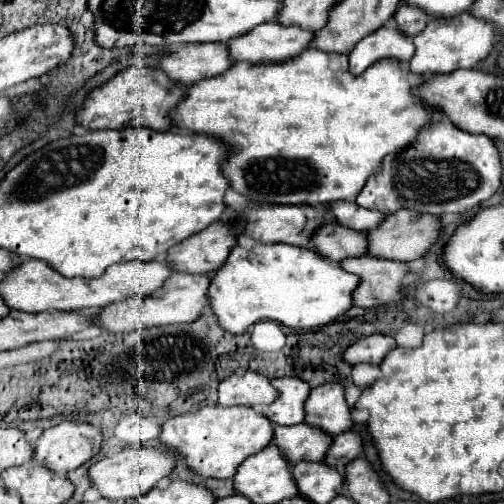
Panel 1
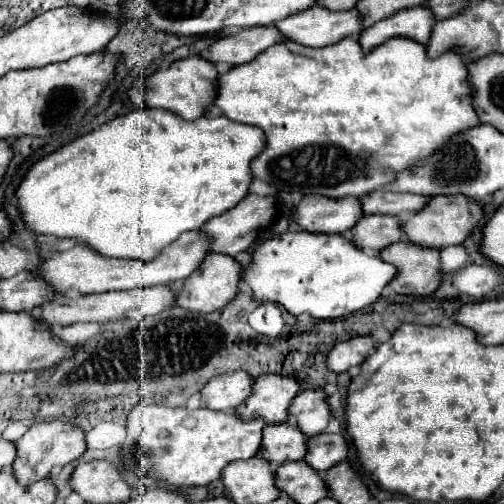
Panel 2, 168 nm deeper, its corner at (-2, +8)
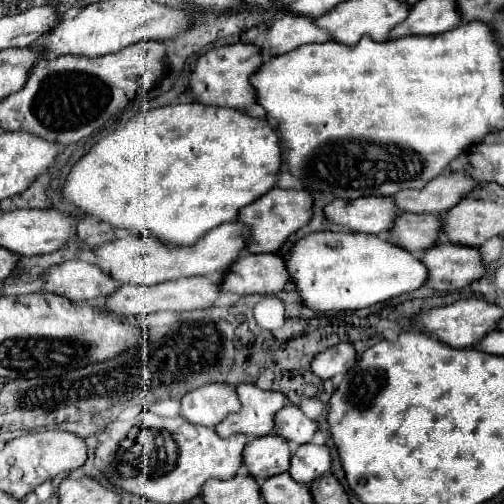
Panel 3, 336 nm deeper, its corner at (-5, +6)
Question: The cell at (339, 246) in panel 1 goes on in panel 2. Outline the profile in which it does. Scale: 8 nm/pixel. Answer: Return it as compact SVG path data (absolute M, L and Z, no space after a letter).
M362 216L356 222L356 226L350 230L350 234L352 234L352 242L368 254L376 254L380 248L386 248L388 244L394 244L402 238L400 220L394 216Z

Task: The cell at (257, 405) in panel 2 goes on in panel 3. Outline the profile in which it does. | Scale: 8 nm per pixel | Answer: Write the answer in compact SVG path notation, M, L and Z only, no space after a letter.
M239 384L235 392L239 396L241 410L227 414L225 420L215 426L215 432L221 438L231 434L247 434L249 438L271 434L275 412L283 408L287 396L283 392L261 390L255 384Z

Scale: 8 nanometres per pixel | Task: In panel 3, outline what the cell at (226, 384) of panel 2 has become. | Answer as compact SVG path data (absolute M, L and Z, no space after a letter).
M205 384L181 398L181 416L191 424L213 428L235 410L239 410L239 398L227 384Z

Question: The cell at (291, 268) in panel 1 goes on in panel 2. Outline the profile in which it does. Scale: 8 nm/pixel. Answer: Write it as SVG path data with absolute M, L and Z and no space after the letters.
M284 232L280 236L268 238L256 246L250 256L250 262L244 266L242 282L252 290L252 296L258 304L274 302L284 306L292 316L310 314L316 320L334 320L348 316L376 302L386 284L396 276L396 268L388 262L382 262L378 256L368 256L356 248L342 234L308 234L308 232Z

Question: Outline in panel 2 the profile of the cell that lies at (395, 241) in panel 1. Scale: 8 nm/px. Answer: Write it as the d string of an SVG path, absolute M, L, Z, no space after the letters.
M436 196L430 198L422 210L414 212L408 220L402 222L402 238L412 244L442 250L446 246L462 244L464 238L472 232L472 228L478 226L480 218L482 218L482 206L464 196Z

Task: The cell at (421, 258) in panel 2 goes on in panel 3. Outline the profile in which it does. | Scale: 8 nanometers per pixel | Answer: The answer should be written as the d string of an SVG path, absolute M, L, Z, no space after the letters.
M441 242L435 250L427 250L423 262L431 272L427 286L435 290L459 290L487 274L479 248L453 242Z

